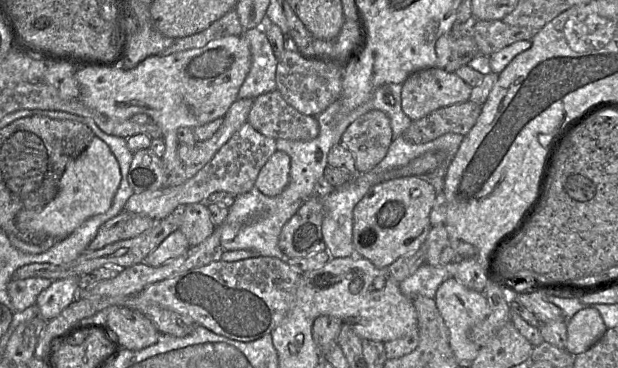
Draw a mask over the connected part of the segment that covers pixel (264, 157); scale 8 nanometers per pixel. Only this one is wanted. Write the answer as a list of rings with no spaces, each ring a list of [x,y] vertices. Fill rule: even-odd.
[[[247,122],[234,133],[228,142],[218,150],[212,160],[195,176],[175,187],[134,193],[126,202],[123,211],[159,220],[186,205],[208,203],[210,195],[215,192],[227,192],[234,197],[248,193],[255,187],[255,181],[261,168],[276,150],[277,145],[274,139],[262,135]]]

